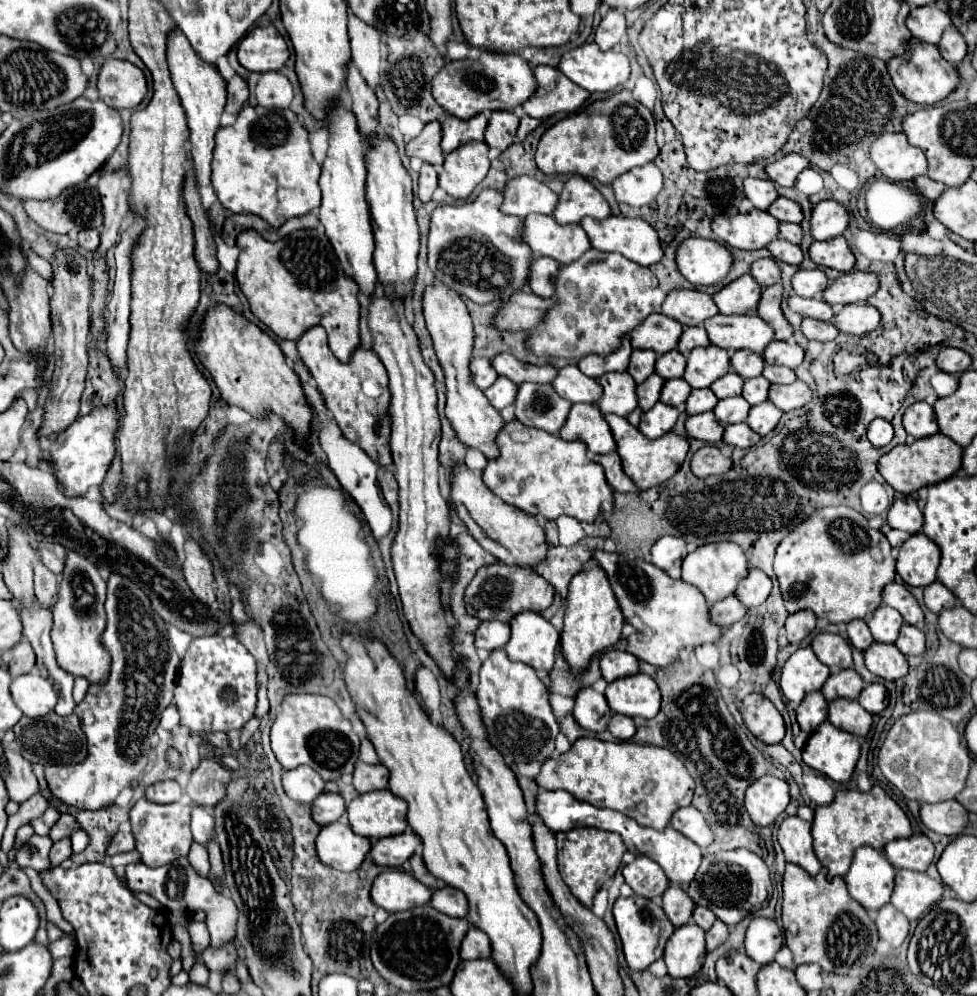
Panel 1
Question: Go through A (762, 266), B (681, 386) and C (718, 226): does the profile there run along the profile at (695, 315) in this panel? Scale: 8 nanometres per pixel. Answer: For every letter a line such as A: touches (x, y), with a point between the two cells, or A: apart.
A: apart
B: apart
C: apart

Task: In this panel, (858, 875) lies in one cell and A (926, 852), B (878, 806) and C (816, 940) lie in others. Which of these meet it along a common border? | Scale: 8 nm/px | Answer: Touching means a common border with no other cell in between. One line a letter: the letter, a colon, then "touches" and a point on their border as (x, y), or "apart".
A: touches (887, 859)
B: touches (854, 852)
C: touches (852, 896)

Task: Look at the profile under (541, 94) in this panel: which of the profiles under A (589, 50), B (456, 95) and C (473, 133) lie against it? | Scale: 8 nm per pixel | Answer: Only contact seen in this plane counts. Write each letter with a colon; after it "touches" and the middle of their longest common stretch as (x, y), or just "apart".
A: touches (572, 80)
B: touches (534, 88)
C: apart

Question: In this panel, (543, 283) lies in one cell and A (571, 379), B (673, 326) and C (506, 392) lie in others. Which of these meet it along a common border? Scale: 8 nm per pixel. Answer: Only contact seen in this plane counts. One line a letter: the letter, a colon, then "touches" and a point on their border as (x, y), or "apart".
A: apart
B: apart
C: apart

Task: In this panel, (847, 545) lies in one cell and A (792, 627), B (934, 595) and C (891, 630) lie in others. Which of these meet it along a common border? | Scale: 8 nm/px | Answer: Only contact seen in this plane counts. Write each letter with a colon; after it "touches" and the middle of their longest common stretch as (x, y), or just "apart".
A: touches (805, 609)
B: apart
C: touches (874, 612)

